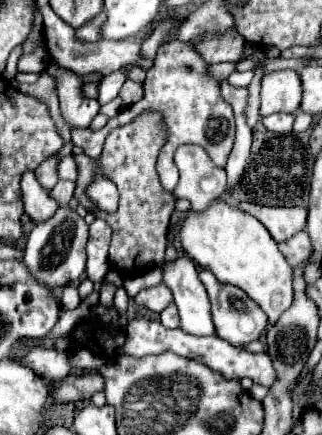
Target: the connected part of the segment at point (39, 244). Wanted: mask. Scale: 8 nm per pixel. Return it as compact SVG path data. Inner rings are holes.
M58 208L50 222L44 226L34 226L28 236L28 244L24 250L24 264L34 276L34 280L48 290L64 288L76 284L86 270L86 240L88 240L88 224L76 214L76 210Z

